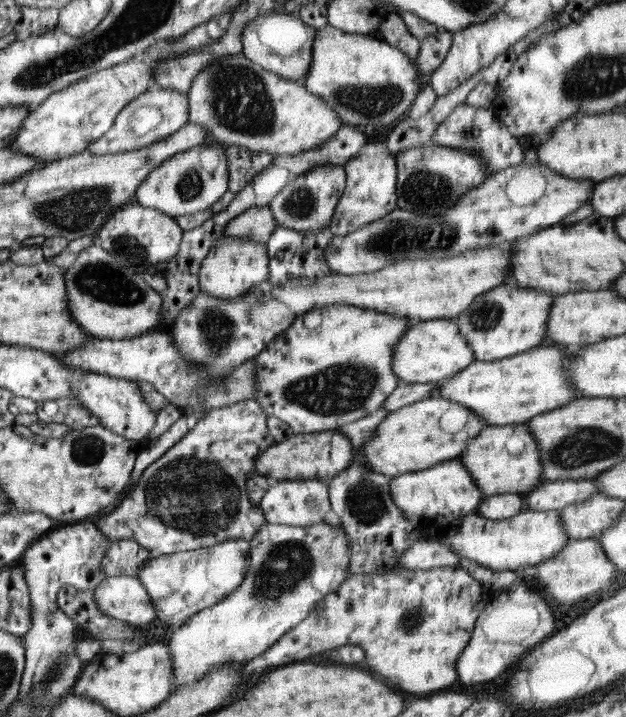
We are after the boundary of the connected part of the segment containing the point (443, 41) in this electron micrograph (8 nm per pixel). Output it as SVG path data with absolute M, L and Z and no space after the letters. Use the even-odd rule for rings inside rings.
M440 29L438 34L432 34L422 40L420 55L417 57L418 70L426 72L427 75L434 73L445 57L453 41L453 33Z

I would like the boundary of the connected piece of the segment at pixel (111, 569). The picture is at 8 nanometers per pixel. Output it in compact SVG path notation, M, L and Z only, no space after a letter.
M132 540L114 541L108 544L102 557L102 572L107 577L138 575L140 567L150 559L151 552Z

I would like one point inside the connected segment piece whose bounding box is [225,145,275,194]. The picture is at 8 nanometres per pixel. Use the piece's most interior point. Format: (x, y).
(243, 165)

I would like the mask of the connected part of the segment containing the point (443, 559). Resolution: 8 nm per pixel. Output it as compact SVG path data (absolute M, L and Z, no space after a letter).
M417 541L404 555L398 559L398 569L422 571L432 568L458 568L460 558L443 542Z

